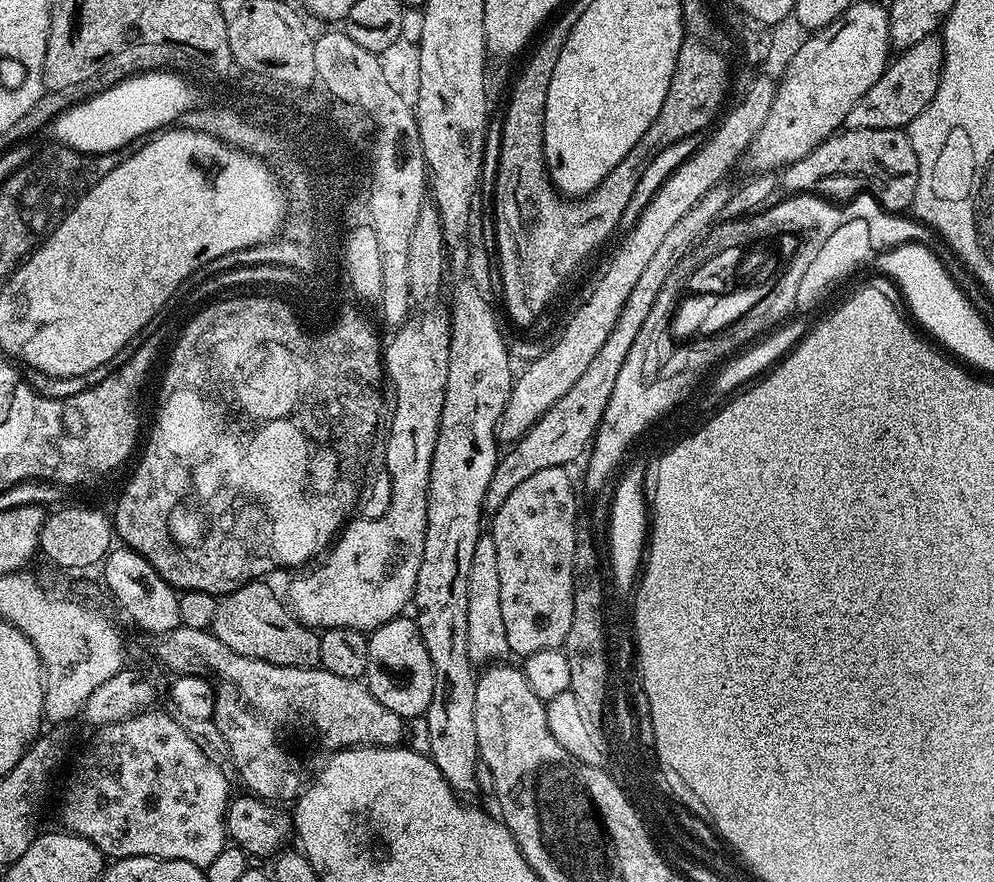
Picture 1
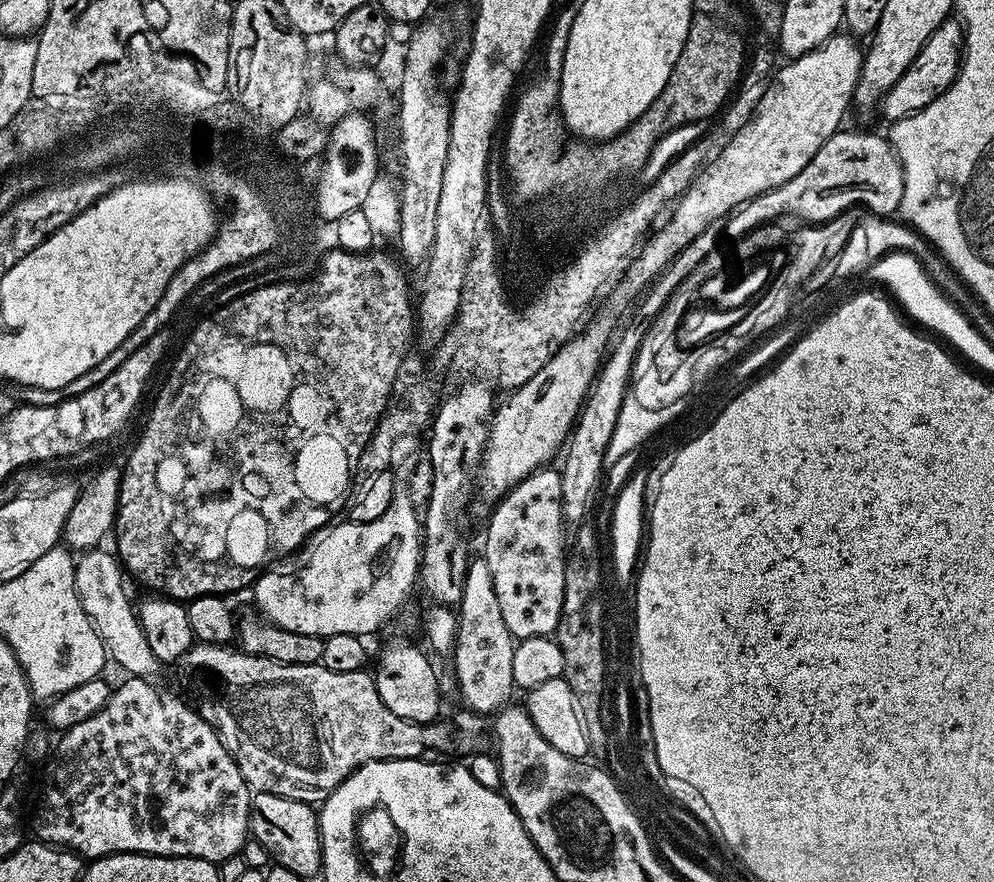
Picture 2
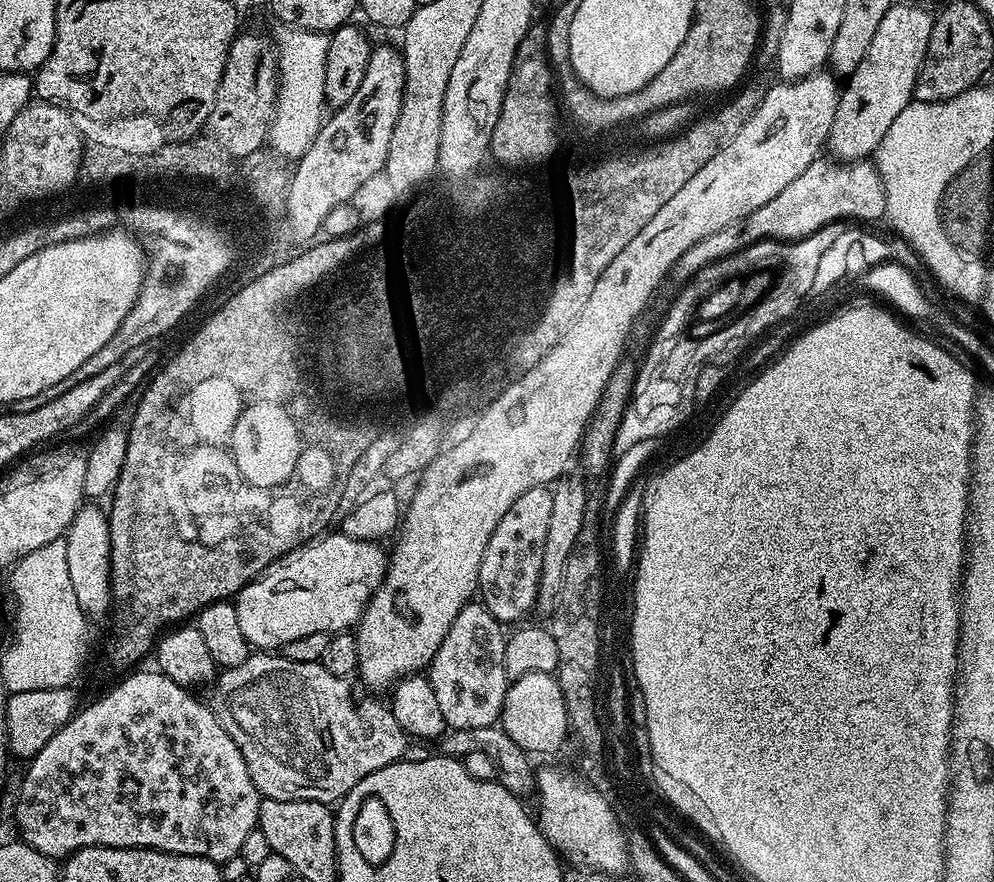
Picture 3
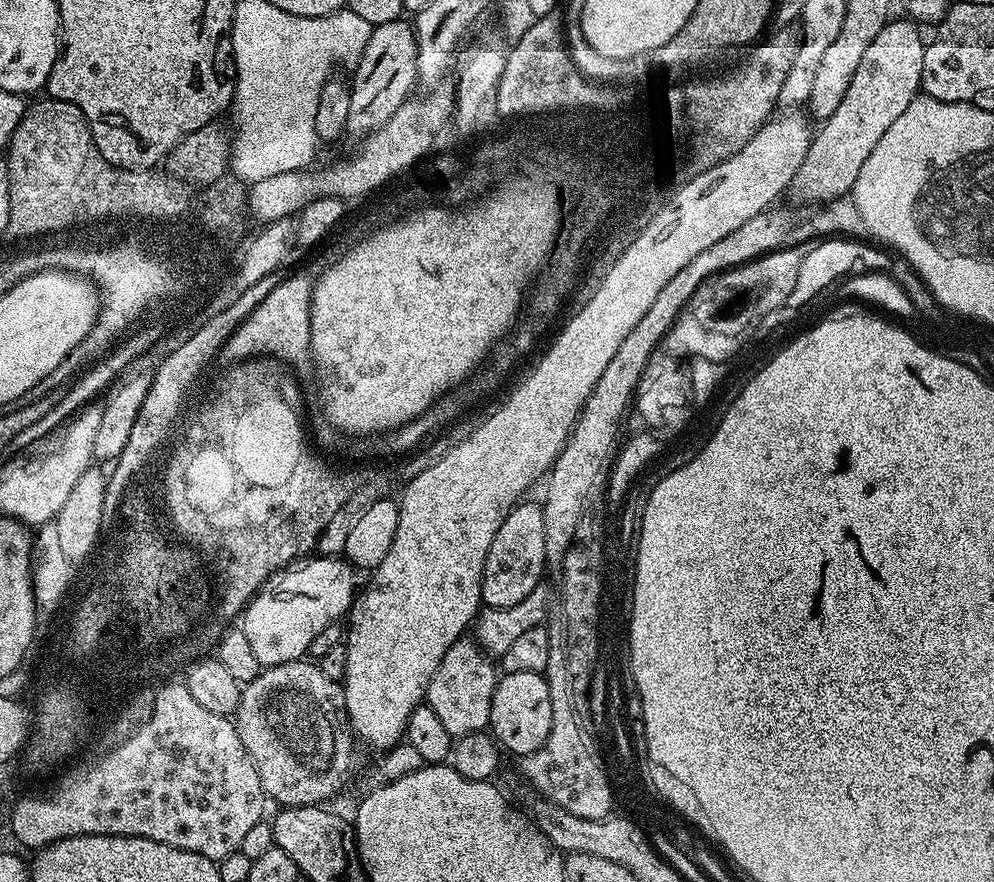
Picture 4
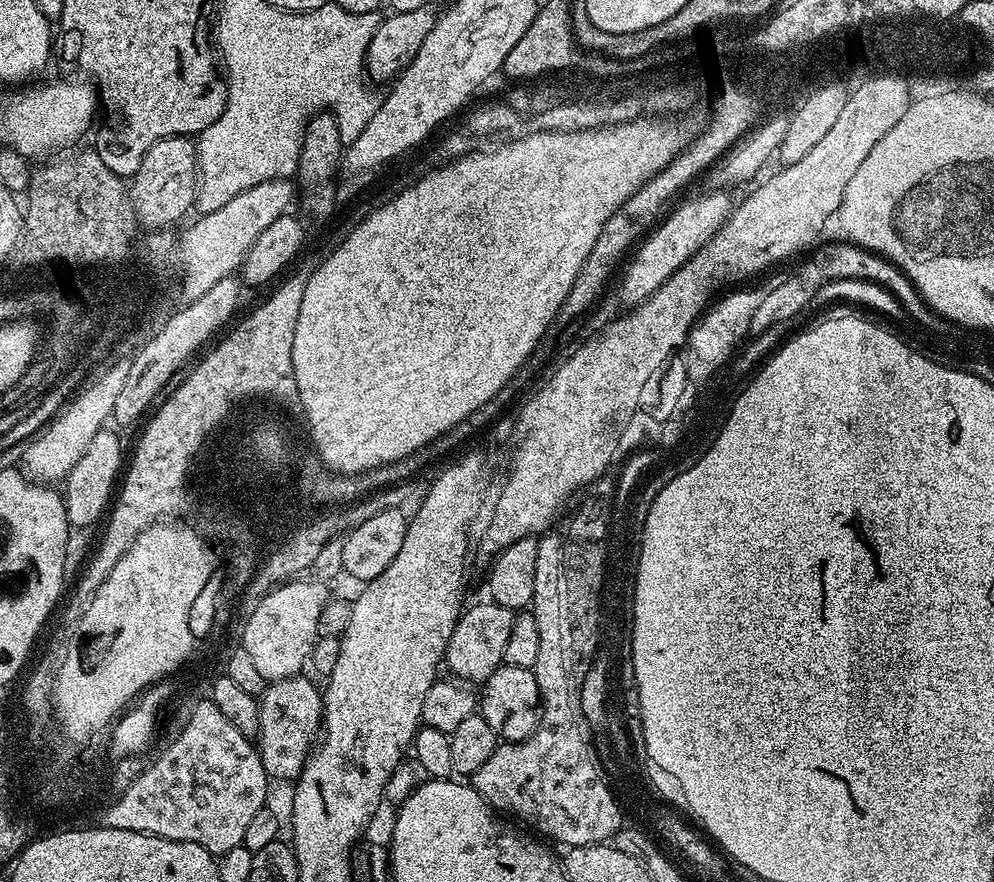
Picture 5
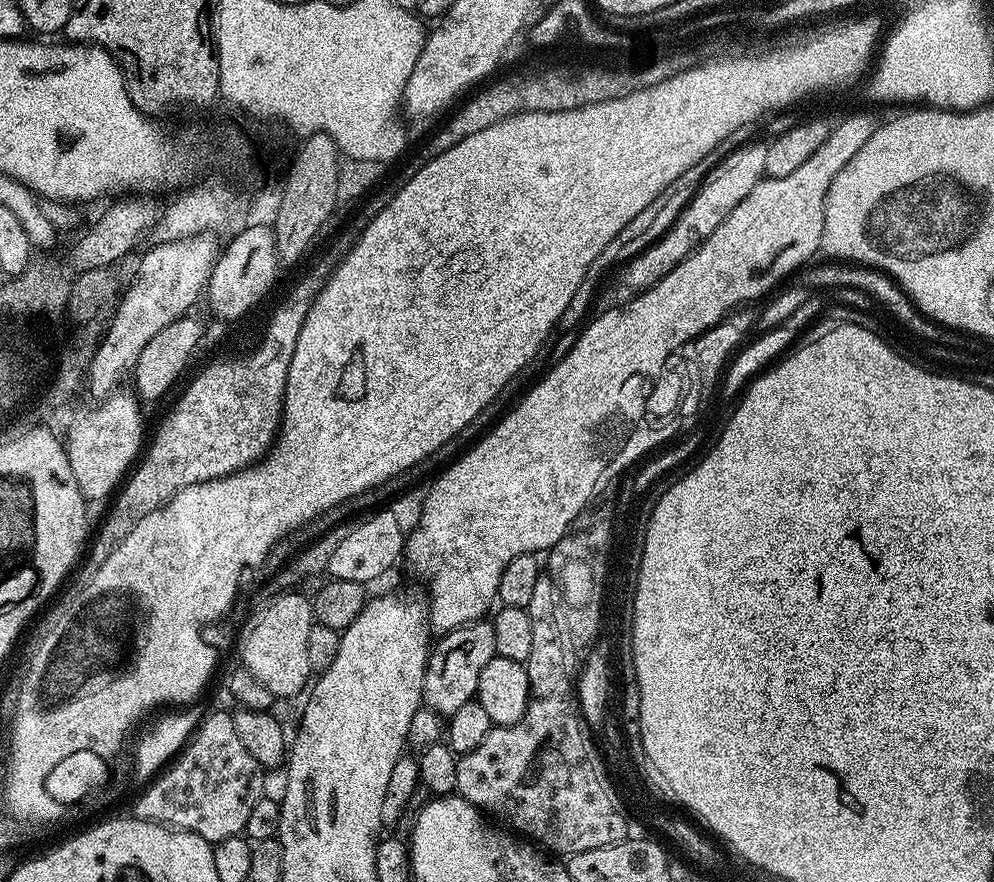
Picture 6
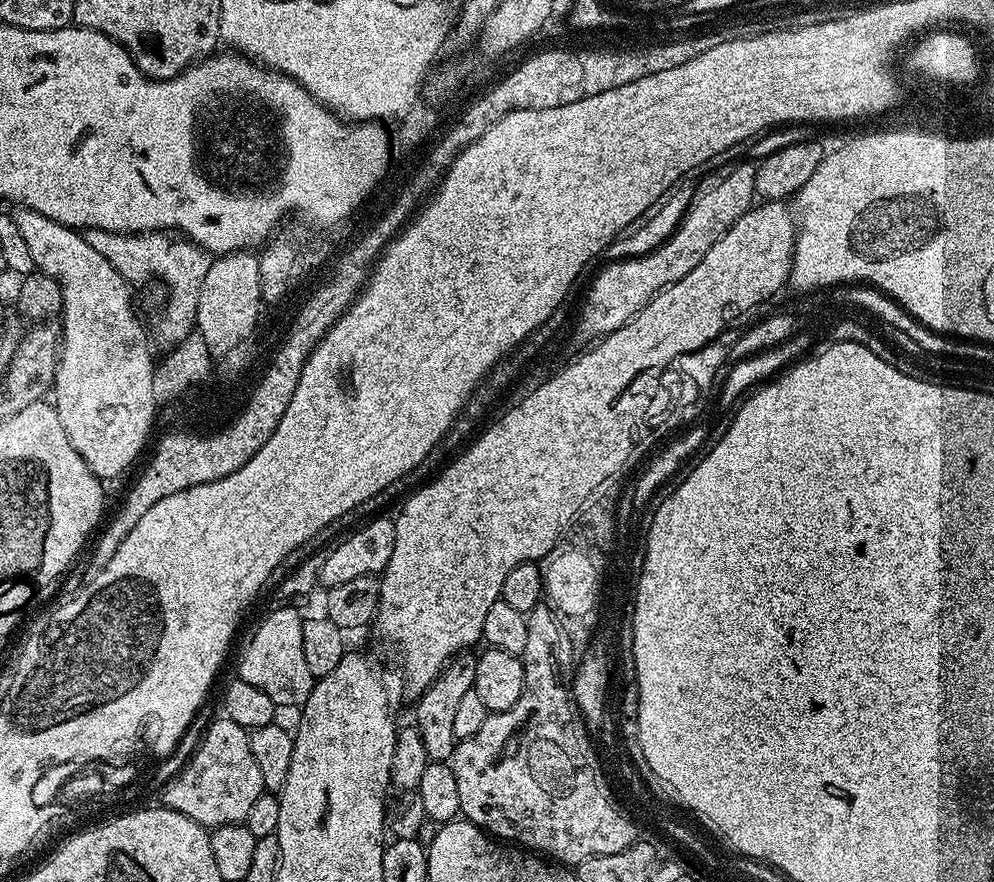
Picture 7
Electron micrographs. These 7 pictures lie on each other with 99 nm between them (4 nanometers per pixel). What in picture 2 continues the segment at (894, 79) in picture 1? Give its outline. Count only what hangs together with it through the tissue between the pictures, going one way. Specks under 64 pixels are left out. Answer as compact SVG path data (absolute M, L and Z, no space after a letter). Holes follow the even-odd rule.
M956 18L944 20L938 29L930 34L926 45L922 46L918 57L907 67L906 73L898 78L898 82L884 93L881 100L880 112L890 121L901 120L910 113L924 109L942 95L956 80L963 61L964 30L961 21Z

